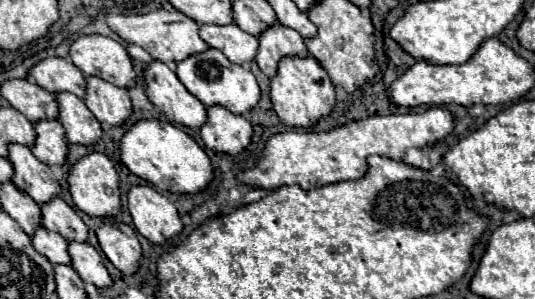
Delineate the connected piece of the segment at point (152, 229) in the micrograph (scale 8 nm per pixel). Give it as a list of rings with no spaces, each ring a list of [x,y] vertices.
[[[132,186],[128,192],[128,210],[136,230],[156,244],[182,232],[182,220],[176,206],[152,186]]]

